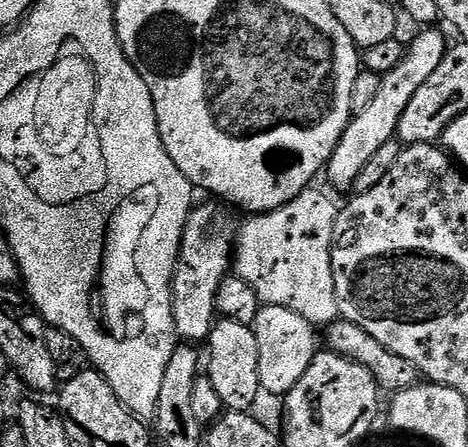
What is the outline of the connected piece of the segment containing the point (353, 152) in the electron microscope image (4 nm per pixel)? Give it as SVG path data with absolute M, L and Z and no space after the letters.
M424 27L404 50L404 60L398 63L389 73L383 74L378 87L378 95L370 103L370 107L359 110L349 121L334 155L328 160L326 166L326 178L336 189L349 189L355 186L360 177L362 167L371 157L382 148L382 143L393 140L396 137L396 128L402 119L402 111L410 104L410 99L418 92L418 87L434 75L438 63L442 63L445 53L448 52L449 42L444 42L444 37L439 33L439 28Z

